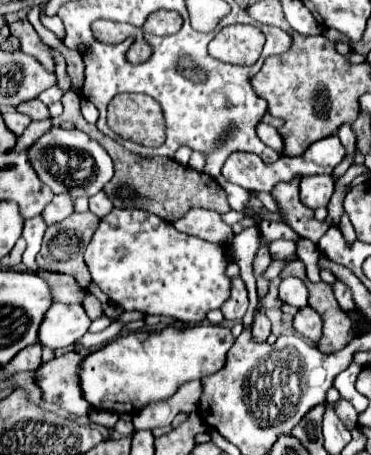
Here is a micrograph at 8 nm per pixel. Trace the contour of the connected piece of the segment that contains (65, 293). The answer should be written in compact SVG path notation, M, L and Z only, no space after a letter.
M38 272L44 280L50 280L50 288L54 288L56 302L64 304L82 304L86 296L86 288L82 288L74 276L60 272Z

